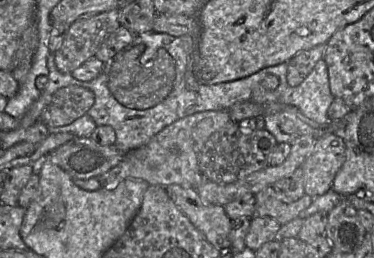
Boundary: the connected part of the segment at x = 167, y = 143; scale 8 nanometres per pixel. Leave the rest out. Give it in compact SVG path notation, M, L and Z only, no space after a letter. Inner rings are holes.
M205 111L180 119L155 135L146 145L124 155L121 162L99 176L98 181L103 188L113 188L125 179L141 179L149 185L165 188L169 185L178 184L182 187L195 189L203 201L224 207L239 197L246 194L257 194L266 187L290 176L304 163L316 143L316 139L310 135L295 137L290 143L290 153L282 164L267 166L234 183L220 185L207 179L202 174L198 165L198 158L209 137L230 122L233 121L228 111Z

